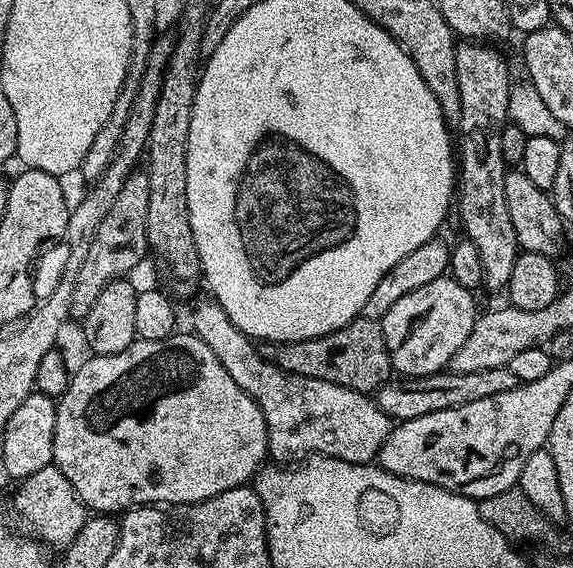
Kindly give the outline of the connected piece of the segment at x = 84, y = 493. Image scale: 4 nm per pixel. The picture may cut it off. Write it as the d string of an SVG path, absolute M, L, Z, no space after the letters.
M190 331L175 332L173 337L163 341L139 341L136 339L127 349L116 355L104 355L103 357L91 355L83 366L73 370L72 376L69 378L69 385L57 398L56 404L58 410L54 428L54 460L52 463L57 469L64 471L64 479L68 479L68 483L72 483L76 495L80 495L87 510L98 515L118 515L139 505L169 507L171 505L191 505L197 501L203 501L214 497L217 493L247 484L258 470L263 468L268 457L266 448L268 435L260 407L254 402L253 397L248 396L232 380L232 375L228 375L228 371L224 371L220 359L216 359L216 355L212 355L212 351L207 345Z

